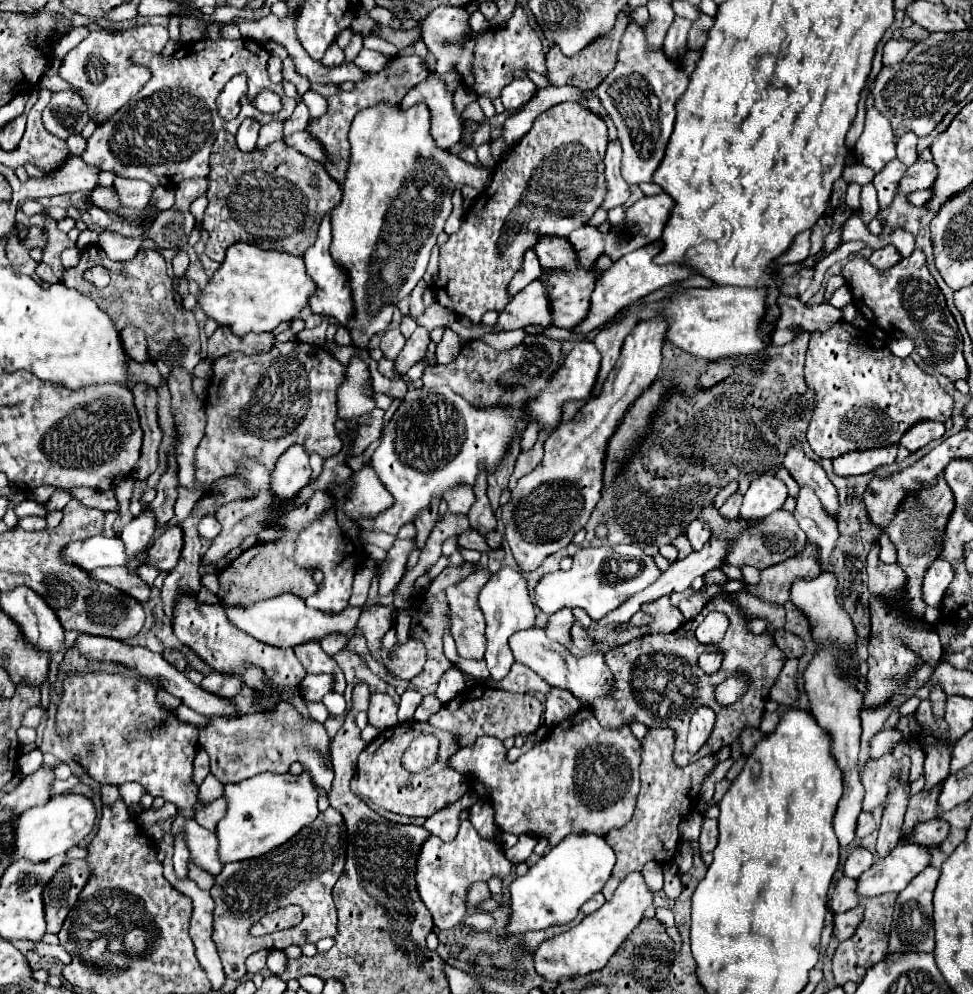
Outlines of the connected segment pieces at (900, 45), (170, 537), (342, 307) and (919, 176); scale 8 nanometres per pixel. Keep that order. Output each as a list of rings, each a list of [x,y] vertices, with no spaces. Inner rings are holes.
[[[901,38],[901,40],[889,40],[883,48],[883,64],[895,64],[895,62],[901,62],[905,58],[905,54],[917,44],[917,40],[907,40],[907,38]]]
[[[179,526],[165,528],[165,532],[147,550],[147,566],[153,566],[161,572],[169,572],[173,566],[177,566],[181,544],[183,544],[181,528]]]
[[[327,214],[325,220],[321,222],[321,226],[319,226],[319,236],[317,236],[315,244],[303,254],[307,274],[317,286],[315,294],[309,296],[309,306],[311,306],[313,314],[333,316],[341,324],[345,324],[345,320],[349,318],[349,312],[353,312],[351,300],[349,300],[349,286],[347,286],[347,280],[345,280],[345,272],[341,272],[341,268],[337,268],[337,264],[333,264],[333,258],[329,256],[329,240],[331,240],[331,222],[329,222],[329,214]]]
[[[917,160],[907,174],[903,176],[901,184],[899,184],[899,192],[917,192],[917,190],[925,190],[931,188],[933,182],[937,178],[937,166],[933,162],[925,162],[925,160]]]

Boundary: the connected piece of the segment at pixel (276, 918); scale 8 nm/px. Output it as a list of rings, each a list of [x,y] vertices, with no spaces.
[[[285,906],[285,908],[279,908],[275,912],[271,912],[269,916],[261,918],[253,928],[253,936],[265,936],[269,932],[275,932],[275,930],[285,930],[285,928],[293,928],[301,922],[301,908],[297,906]]]

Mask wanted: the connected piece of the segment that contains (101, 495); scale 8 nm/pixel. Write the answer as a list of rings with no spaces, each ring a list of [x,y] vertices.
[[[73,487],[69,489],[69,492],[83,506],[97,508],[101,512],[113,512],[113,510],[117,510],[115,492],[93,492],[93,489],[86,487]]]

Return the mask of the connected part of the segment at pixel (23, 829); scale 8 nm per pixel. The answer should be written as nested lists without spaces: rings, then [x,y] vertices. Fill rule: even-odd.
[[[69,794],[69,796],[53,796],[49,798],[47,804],[31,808],[29,812],[23,812],[13,826],[13,836],[15,842],[9,850],[11,862],[17,862],[21,858],[29,862],[47,862],[53,856],[65,854],[69,848],[79,844],[89,832],[95,822],[95,806],[91,804],[89,798],[79,796],[79,794]]]

